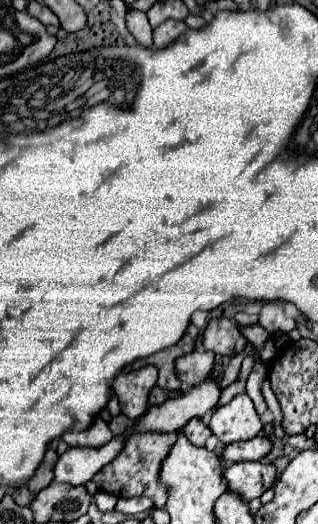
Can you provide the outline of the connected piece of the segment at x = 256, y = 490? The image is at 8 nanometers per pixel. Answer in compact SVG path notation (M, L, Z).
M235 462L225 468L223 480L227 490L241 496L241 500L249 502L259 498L277 478L277 470L271 464L261 462Z

